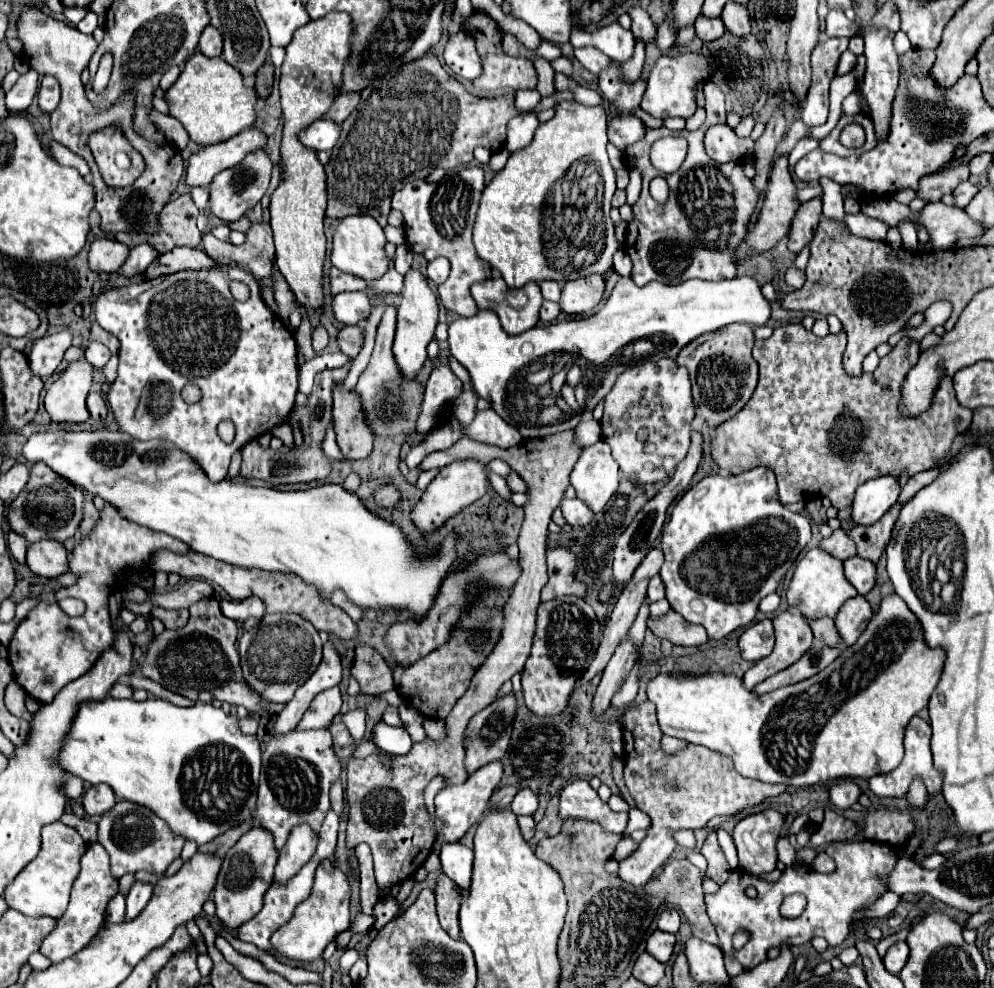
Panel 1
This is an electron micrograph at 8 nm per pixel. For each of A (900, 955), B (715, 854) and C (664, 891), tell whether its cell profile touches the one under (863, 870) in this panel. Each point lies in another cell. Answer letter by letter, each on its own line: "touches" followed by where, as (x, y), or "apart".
A: apart
B: touches (727, 878)
C: touches (711, 920)

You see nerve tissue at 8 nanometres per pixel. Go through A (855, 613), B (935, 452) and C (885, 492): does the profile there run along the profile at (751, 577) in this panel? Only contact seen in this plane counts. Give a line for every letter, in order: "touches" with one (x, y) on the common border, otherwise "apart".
A: apart
B: touches (775, 480)
C: apart

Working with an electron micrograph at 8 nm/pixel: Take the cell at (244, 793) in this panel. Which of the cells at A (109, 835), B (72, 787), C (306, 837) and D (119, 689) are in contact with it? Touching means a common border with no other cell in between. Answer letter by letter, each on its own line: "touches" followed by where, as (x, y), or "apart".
A: touches (155, 814)
B: touches (78, 777)
C: apart
D: touches (119, 698)

